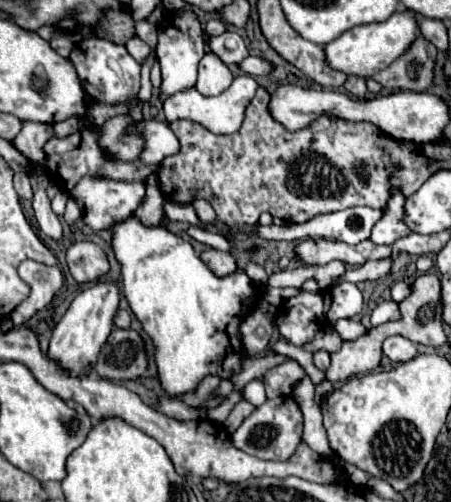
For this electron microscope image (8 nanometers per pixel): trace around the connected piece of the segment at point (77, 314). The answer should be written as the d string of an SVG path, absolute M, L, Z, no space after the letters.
M113 281L97 283L83 293L79 293L73 303L69 305L67 313L61 317L61 321L53 329L53 337L49 341L47 355L59 363L59 367L67 369L71 375L83 375L89 373L101 345L107 341L111 329L113 329L113 317L119 309L119 287Z

